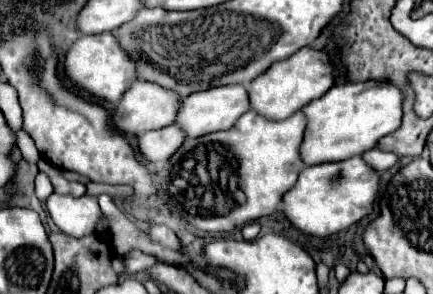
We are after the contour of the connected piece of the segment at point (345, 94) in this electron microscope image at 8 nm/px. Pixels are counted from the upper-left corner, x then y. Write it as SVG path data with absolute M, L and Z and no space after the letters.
M347 82L333 86L321 98L309 102L303 112L307 114L307 134L301 146L305 164L323 164L361 156L377 146L377 142L401 126L405 94L389 82Z

